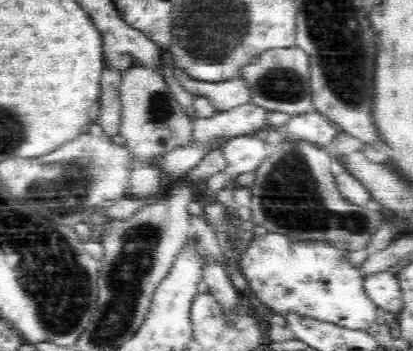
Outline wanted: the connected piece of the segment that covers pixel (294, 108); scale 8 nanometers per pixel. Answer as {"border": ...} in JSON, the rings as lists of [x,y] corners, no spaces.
{"border":[[[298,46],[289,48],[267,49],[241,69],[241,77],[251,91],[251,103],[264,107],[269,111],[282,111],[289,116],[296,113],[308,113],[312,109],[312,98],[301,97],[311,95],[309,74],[309,55]]]}

